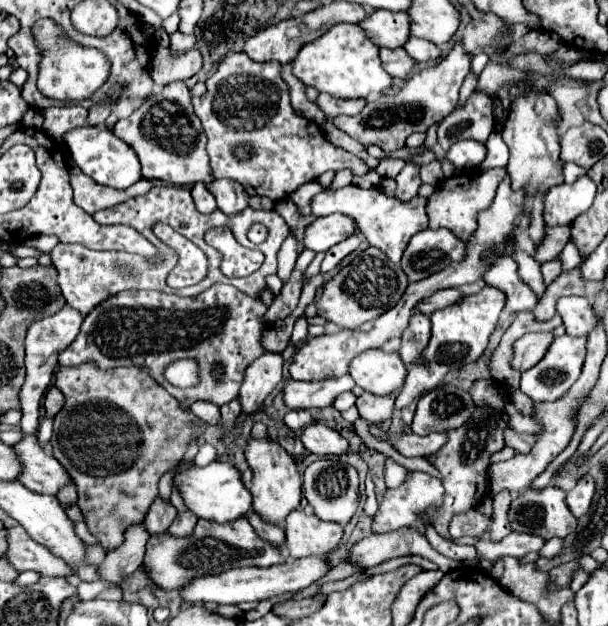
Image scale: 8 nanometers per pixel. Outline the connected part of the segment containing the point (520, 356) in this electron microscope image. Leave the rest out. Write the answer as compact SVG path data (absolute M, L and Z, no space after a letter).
M550 332L544 334L526 334L514 344L514 360L512 366L518 370L530 370L534 364L542 360L546 350L550 348L554 336Z

